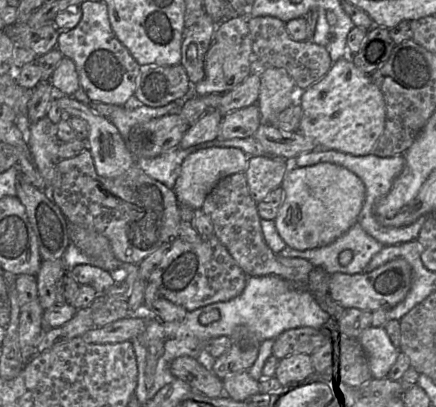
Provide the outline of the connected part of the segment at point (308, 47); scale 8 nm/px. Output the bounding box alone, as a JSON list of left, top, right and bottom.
[248,16,333,90]

